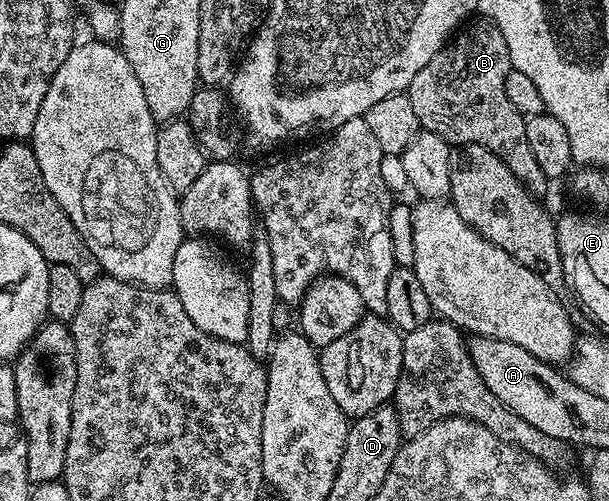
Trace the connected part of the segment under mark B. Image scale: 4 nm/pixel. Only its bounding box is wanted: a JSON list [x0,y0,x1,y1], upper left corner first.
[407,23,551,198]

